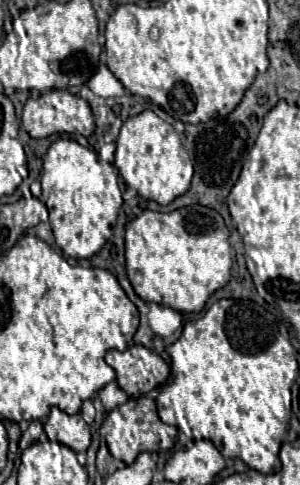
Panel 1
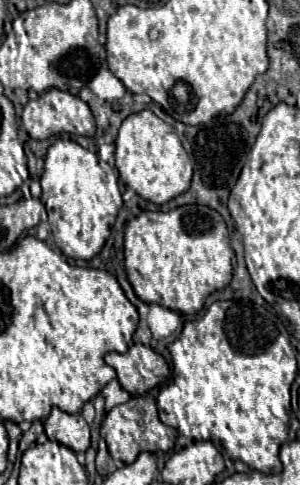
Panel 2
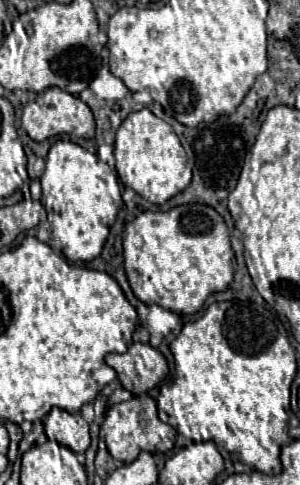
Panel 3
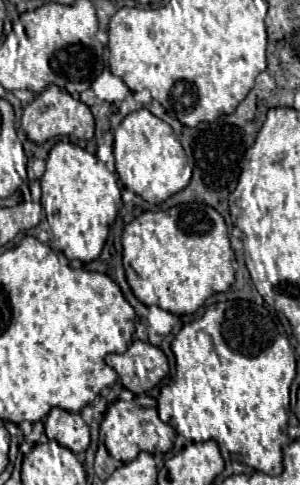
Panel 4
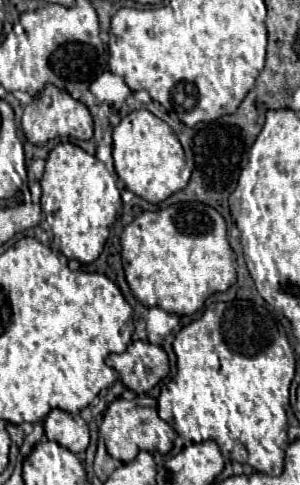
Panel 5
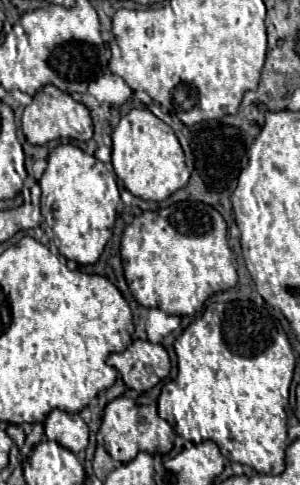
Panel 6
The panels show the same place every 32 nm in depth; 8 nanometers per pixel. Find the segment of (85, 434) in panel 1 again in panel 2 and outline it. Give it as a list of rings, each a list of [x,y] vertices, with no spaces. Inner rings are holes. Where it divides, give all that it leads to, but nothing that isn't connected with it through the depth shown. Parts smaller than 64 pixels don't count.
[[[52,408],[44,422],[44,430],[49,440],[60,442],[74,452],[84,452],[90,446],[90,430],[80,414],[68,414],[60,408]]]

